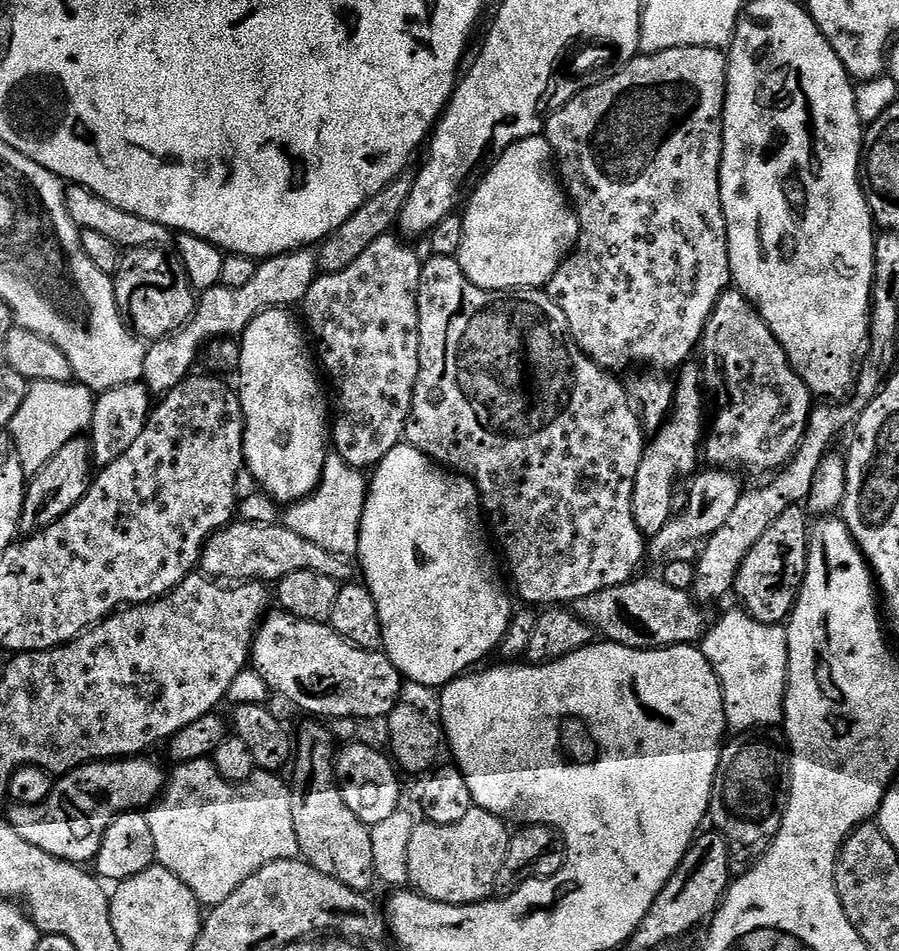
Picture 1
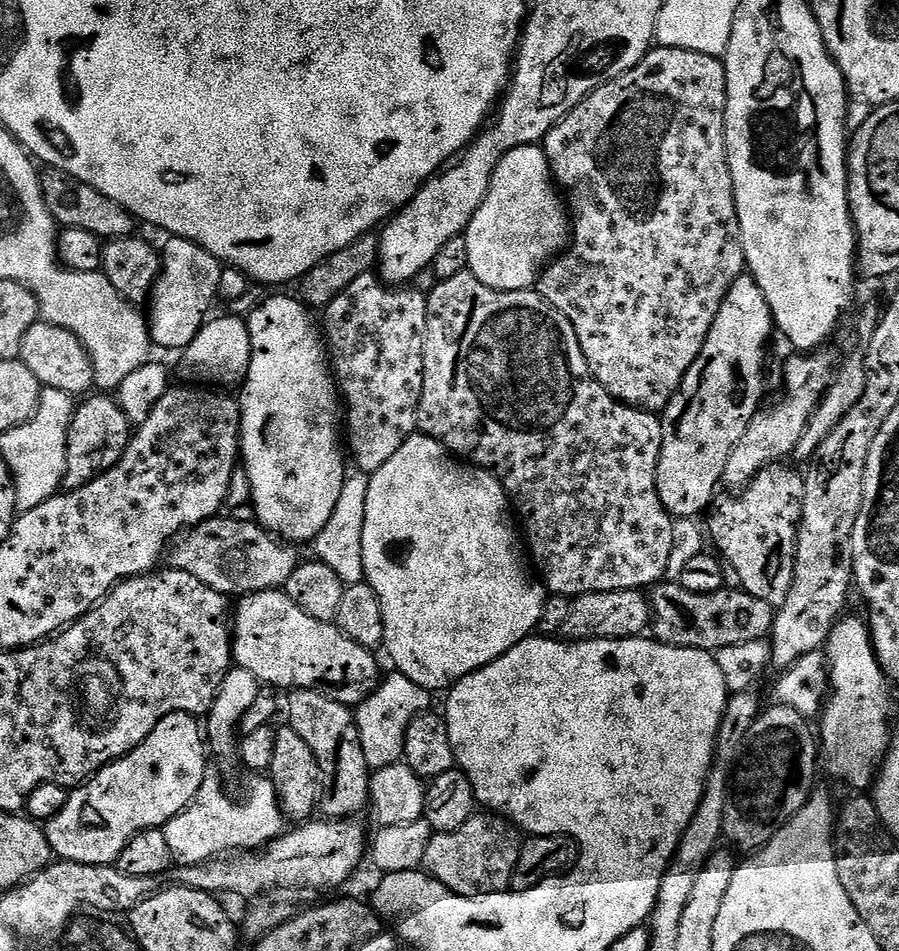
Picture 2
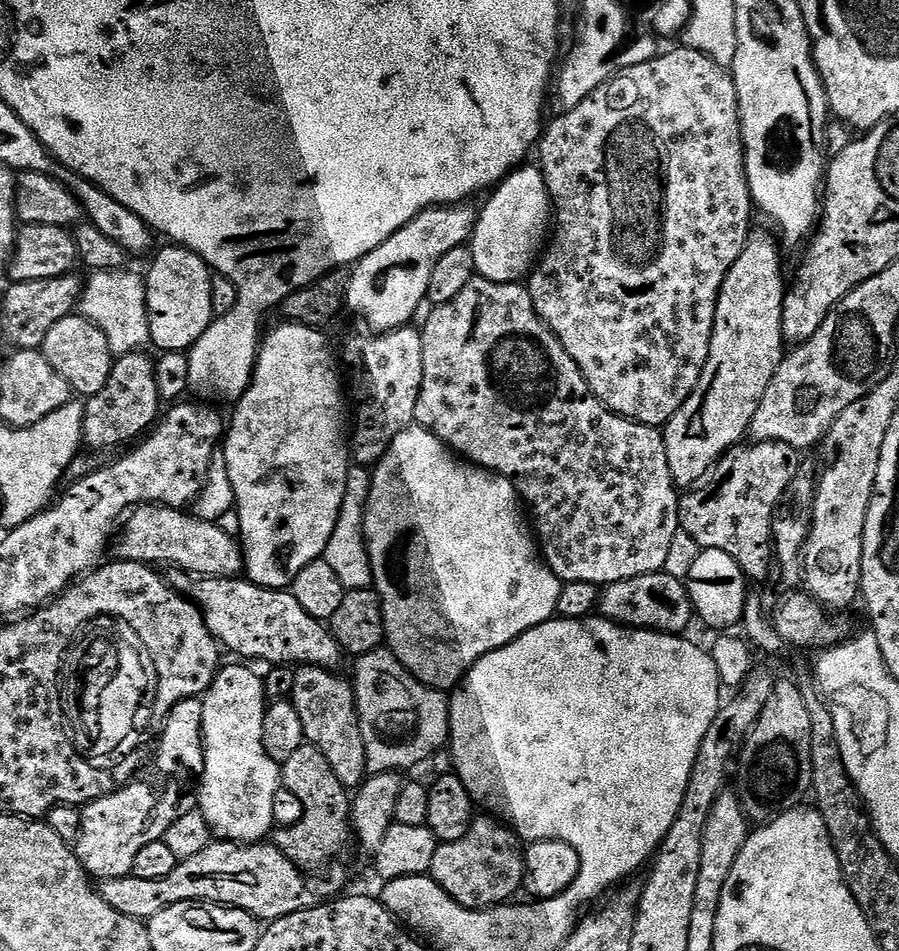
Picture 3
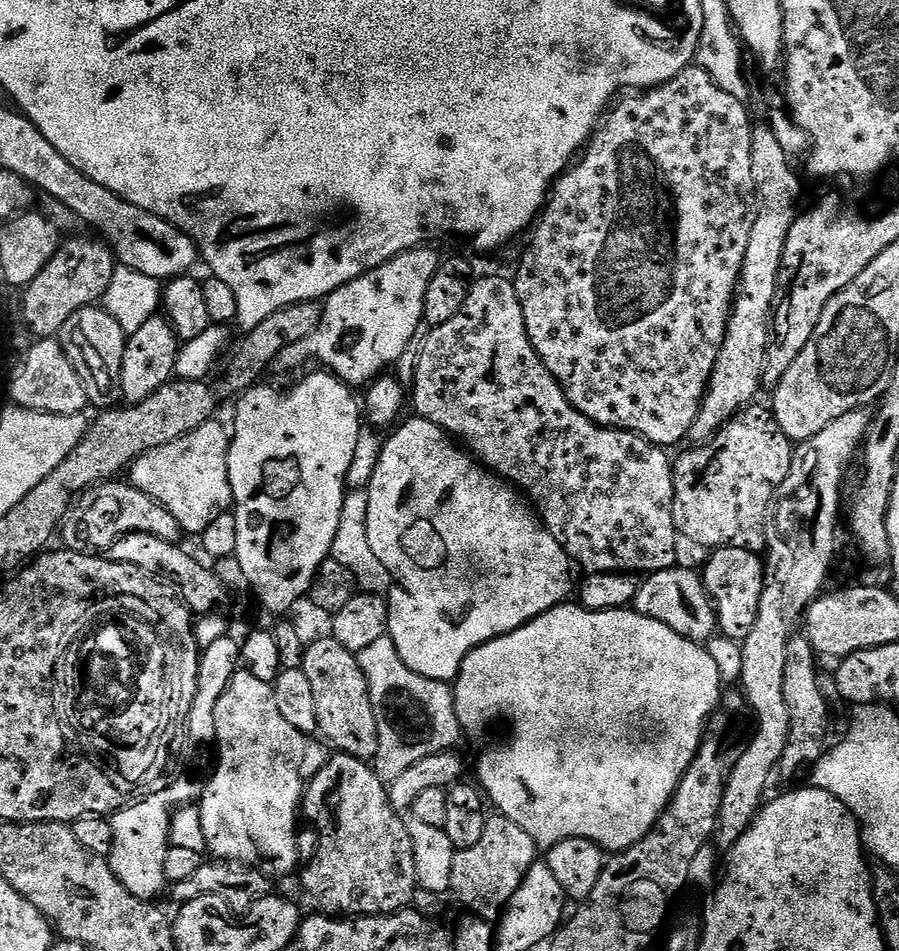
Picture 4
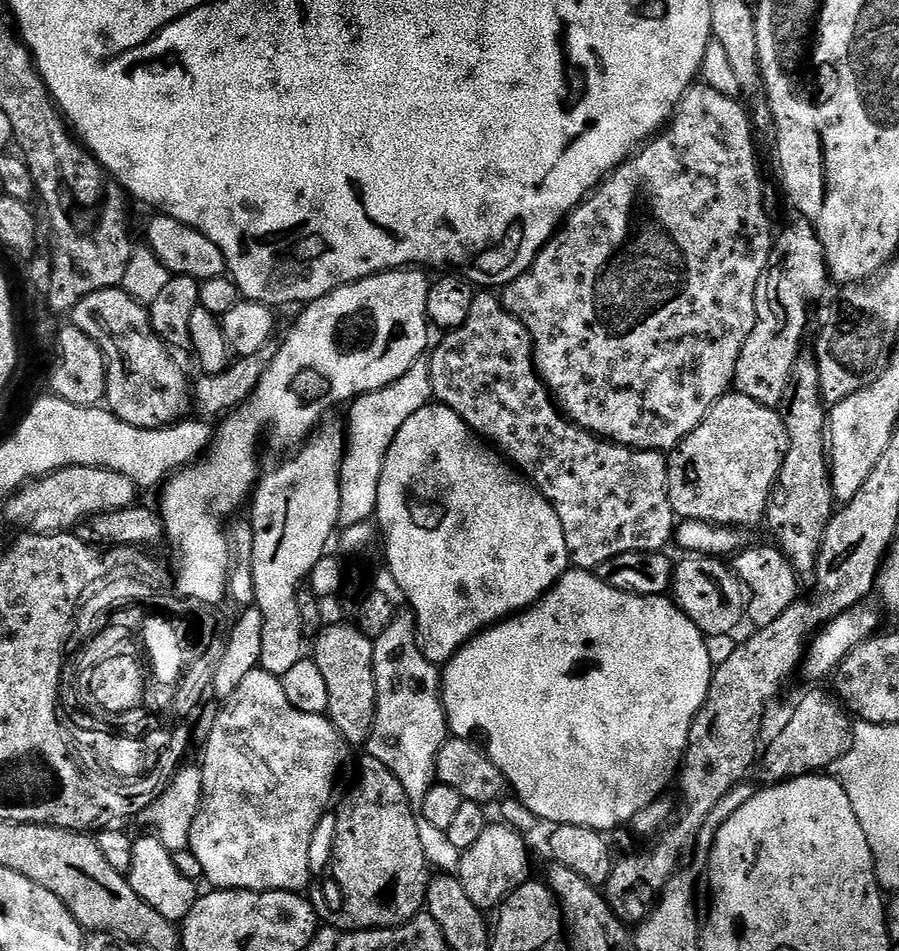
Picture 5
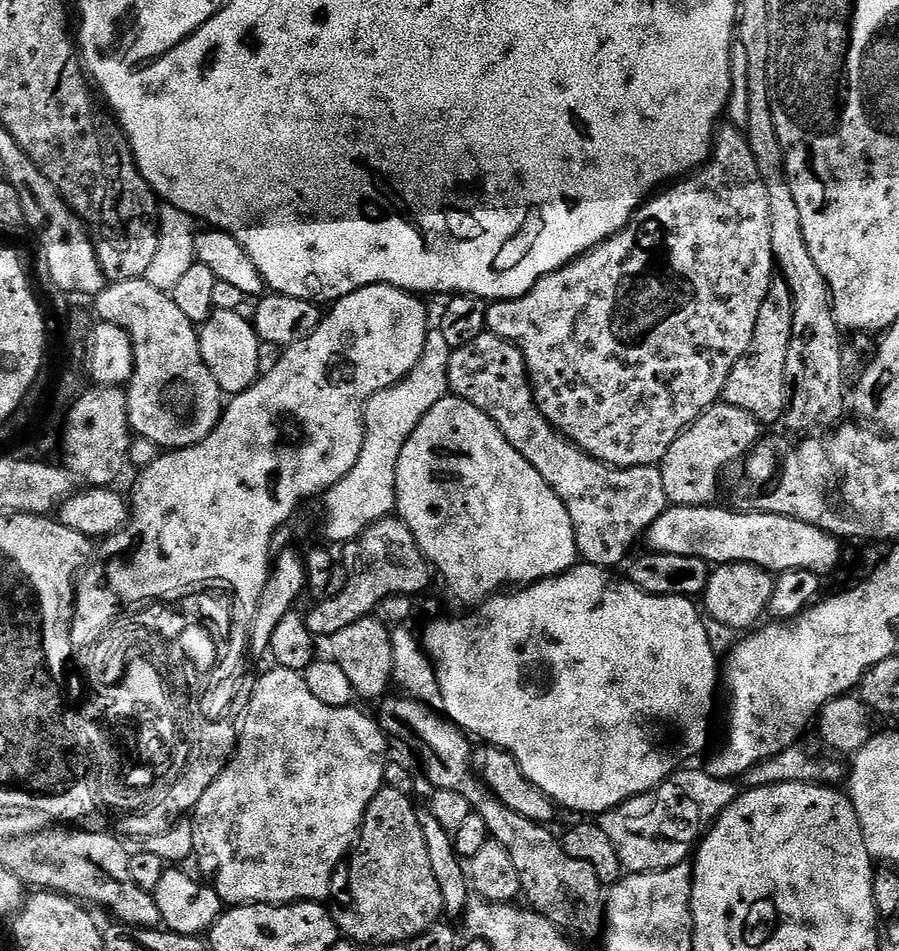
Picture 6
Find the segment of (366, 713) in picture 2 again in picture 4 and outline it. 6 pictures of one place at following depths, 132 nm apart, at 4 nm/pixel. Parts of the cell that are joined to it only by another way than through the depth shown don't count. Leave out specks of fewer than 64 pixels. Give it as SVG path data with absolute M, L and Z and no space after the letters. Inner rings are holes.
M389 635L366 646L357 656L366 674L371 705L374 706L378 750L372 765L384 781L396 780L399 774L404 774L415 762L430 754L458 746L462 733L456 716L455 691L447 681L423 678L410 670L402 662Z

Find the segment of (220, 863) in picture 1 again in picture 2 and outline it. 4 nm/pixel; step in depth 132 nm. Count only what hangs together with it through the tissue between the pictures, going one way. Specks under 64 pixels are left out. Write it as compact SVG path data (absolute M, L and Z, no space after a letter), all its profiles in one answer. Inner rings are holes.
M216 770L209 771L190 806L186 806L186 810L179 812L169 824L164 825L166 842L177 865L201 864L229 854L255 850L284 835L286 817L280 809L280 797L271 779L248 779L252 780L246 781L244 789L235 796L228 792L223 778Z

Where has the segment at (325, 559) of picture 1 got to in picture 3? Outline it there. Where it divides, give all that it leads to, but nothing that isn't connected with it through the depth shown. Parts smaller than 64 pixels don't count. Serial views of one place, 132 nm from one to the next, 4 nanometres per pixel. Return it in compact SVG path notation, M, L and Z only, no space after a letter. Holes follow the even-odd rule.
M141 504L127 513L114 552L115 548L115 559L133 560L149 566L168 564L191 572L196 578L239 577L245 571L244 549L235 535L220 529L216 522L199 520L195 514L166 504Z

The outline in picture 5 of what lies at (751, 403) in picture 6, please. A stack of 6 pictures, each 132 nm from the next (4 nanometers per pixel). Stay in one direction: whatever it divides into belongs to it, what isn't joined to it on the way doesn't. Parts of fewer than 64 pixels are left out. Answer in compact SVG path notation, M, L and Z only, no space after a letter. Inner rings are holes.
M808 222L800 223L804 224L796 224L775 237L768 256L768 270L758 286L754 330L750 330L746 346L742 346L732 379L735 391L767 408L779 409L783 405L790 391L796 359L802 354L808 304L814 303L830 285L828 260L815 227Z

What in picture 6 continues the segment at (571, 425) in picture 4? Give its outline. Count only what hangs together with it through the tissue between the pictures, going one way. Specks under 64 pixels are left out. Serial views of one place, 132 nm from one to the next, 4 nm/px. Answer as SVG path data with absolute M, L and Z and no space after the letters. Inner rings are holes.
M485 330L481 336L474 338L474 342L466 342L466 346L454 348L448 367L448 391L451 395L478 406L482 414L489 416L498 430L506 434L510 446L514 446L514 450L518 450L518 454L522 454L522 458L526 458L526 462L530 462L530 466L534 466L534 470L538 470L538 474L546 478L550 490L554 490L554 494L562 498L562 506L566 506L566 514L570 514L570 522L574 522L576 551L583 563L609 570L615 569L615 564L623 565L629 559L628 551L639 540L641 543L645 539L648 527L670 506L666 498L666 486L662 486L659 467L611 468L586 454L578 445L556 431L544 417L542 410L538 410L532 384L528 381L524 355L515 348L511 340L503 340Z

